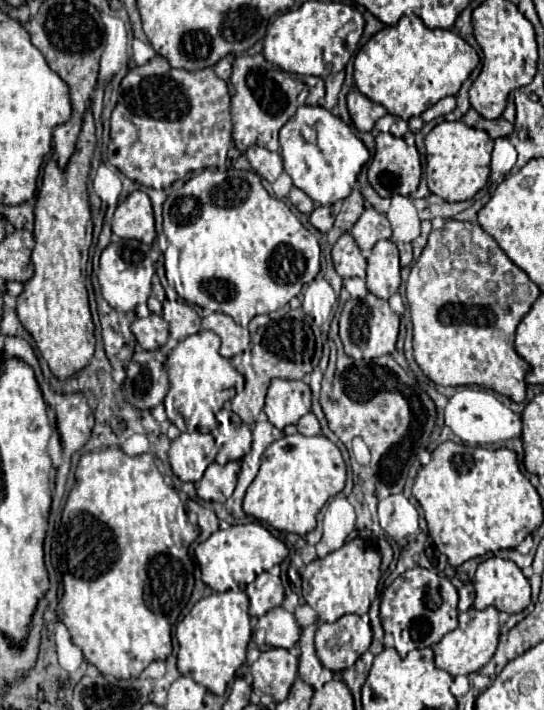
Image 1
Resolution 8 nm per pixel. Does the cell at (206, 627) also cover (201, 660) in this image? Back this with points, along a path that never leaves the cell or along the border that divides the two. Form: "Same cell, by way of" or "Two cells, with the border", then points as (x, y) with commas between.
Same cell, by way of (207, 644)

